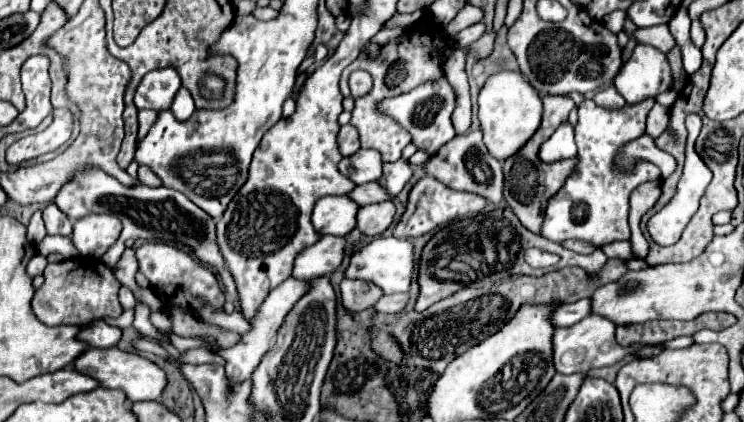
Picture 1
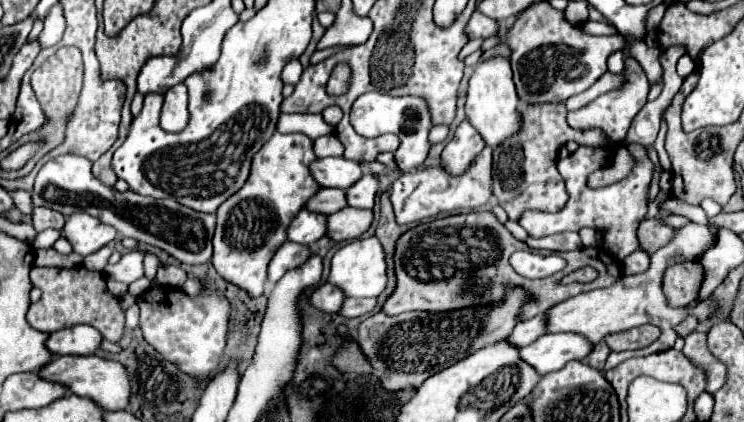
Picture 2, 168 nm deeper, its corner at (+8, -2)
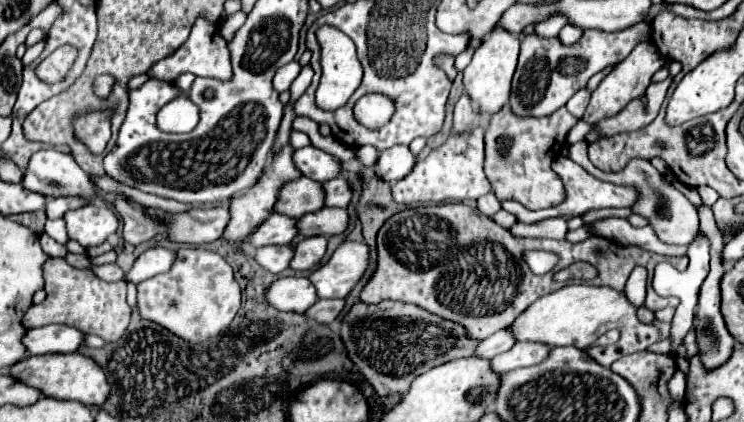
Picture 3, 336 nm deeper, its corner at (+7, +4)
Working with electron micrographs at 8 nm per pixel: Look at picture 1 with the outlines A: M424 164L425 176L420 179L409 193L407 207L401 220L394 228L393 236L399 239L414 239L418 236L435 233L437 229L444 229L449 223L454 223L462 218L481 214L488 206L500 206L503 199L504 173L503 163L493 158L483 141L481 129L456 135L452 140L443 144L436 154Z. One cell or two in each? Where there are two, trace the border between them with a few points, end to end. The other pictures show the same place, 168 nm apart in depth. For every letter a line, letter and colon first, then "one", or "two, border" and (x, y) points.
A: two, border (426, 175), (435, 177), (451, 189), (479, 194), (490, 205)

